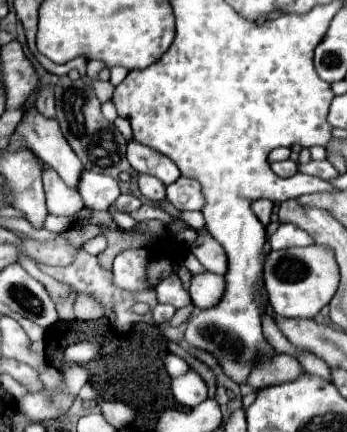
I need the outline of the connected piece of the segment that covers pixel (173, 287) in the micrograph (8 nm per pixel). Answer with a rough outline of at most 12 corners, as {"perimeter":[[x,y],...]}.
{"perimeter":[[176,275],[156,285],[158,303],[186,307],[190,303]]}

